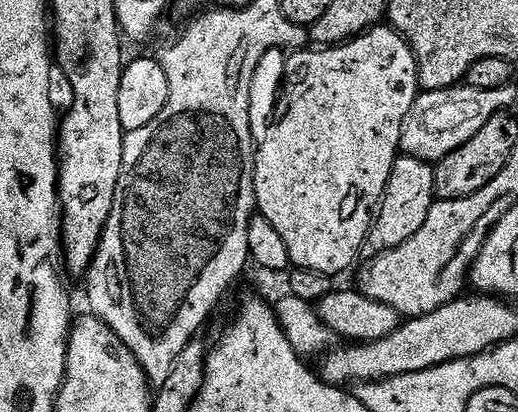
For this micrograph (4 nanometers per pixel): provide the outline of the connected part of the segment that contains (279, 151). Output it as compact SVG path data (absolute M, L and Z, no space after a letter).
M388 24L374 26L373 29L360 34L348 42L328 48L309 48L304 52L293 52L289 63L285 66L285 79L281 82L281 99L277 102L277 123L265 134L265 139L255 146L253 159L253 183L255 184L256 209L267 220L271 220L275 232L287 244L289 261L298 270L323 272L330 276L338 276L362 253L365 237L369 235L369 227L373 225L375 211L381 204L381 197L387 188L387 180L391 176L391 168L401 150L401 133L405 127L407 116L415 104L419 93L417 81L417 61L413 49L401 33Z

